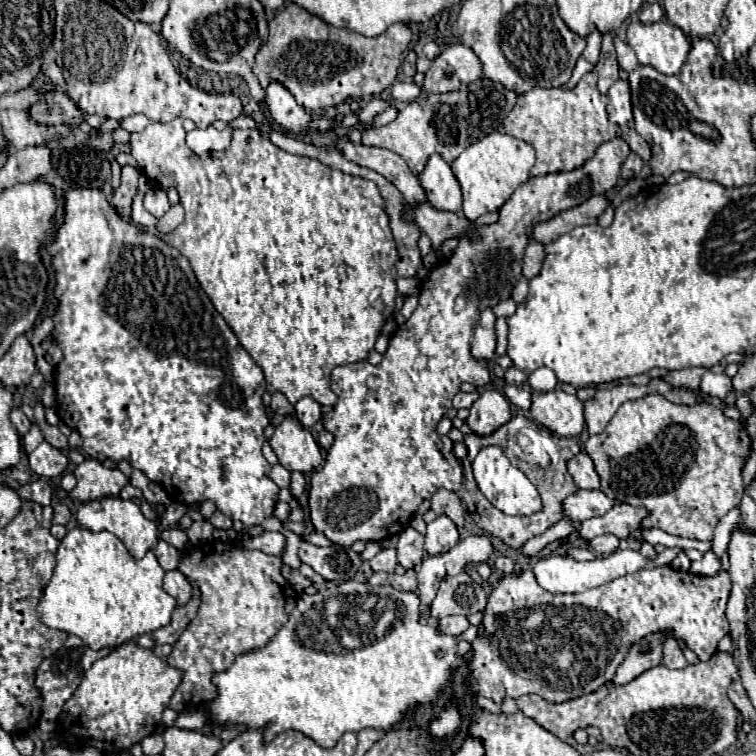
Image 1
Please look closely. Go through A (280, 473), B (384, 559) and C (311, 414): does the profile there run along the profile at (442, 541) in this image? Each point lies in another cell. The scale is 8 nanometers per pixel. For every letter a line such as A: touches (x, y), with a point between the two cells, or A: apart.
A: apart
B: apart
C: apart

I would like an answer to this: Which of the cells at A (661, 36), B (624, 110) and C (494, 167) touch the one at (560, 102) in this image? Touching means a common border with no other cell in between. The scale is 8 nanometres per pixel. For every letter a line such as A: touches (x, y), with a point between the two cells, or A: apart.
A: apart
B: touches (609, 119)
C: touches (528, 145)

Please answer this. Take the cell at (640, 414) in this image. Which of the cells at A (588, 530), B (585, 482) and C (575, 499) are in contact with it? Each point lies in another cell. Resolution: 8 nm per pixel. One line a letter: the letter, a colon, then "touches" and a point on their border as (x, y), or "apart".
A: touches (637, 506)
B: touches (594, 466)
C: touches (607, 495)

